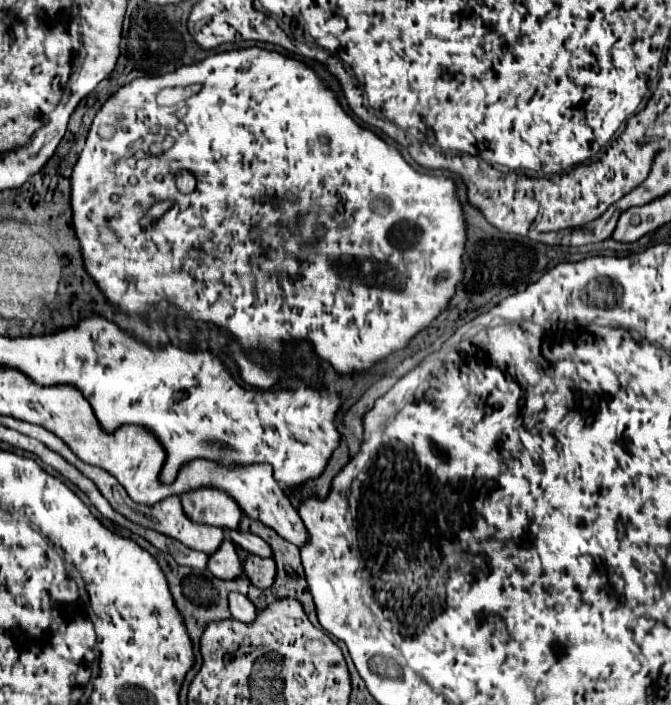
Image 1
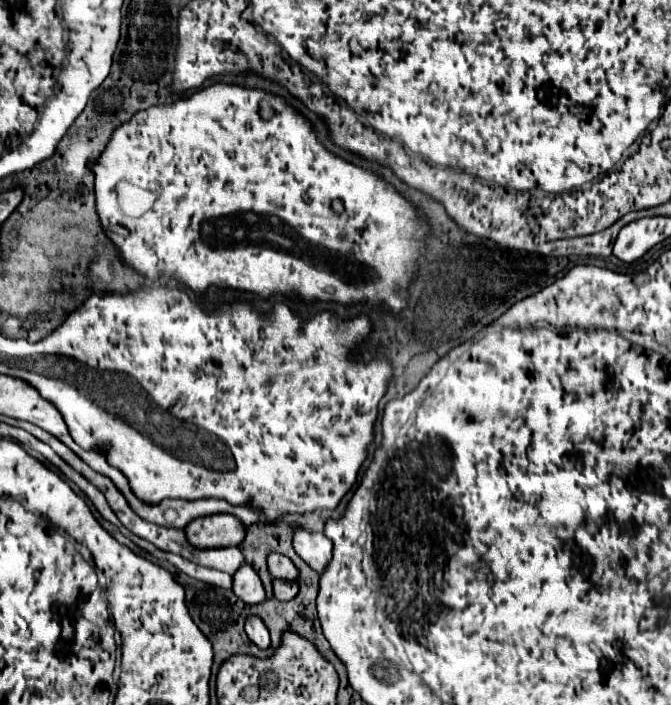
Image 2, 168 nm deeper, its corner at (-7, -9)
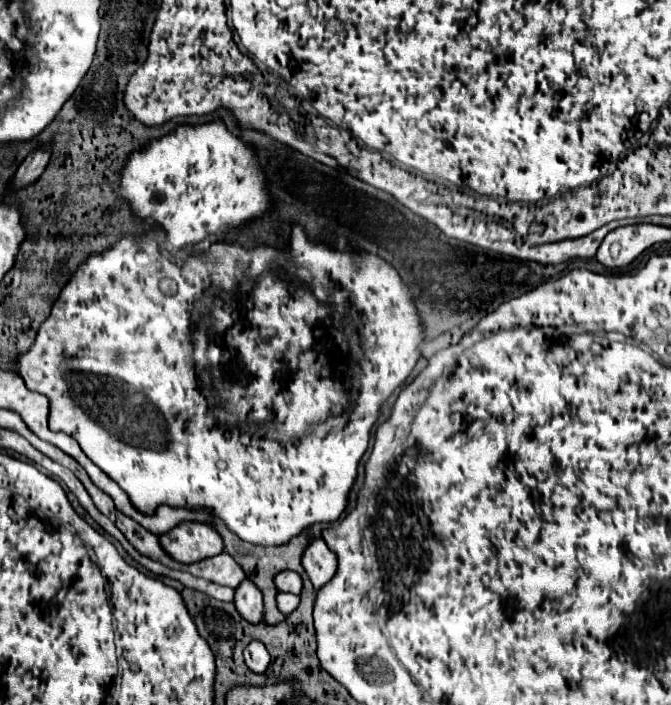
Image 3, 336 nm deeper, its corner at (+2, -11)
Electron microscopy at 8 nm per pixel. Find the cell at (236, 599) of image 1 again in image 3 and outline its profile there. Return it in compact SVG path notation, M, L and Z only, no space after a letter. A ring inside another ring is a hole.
M251 642L245 648L245 664L255 674L263 674L267 670L267 666L269 666L269 652L265 650L265 646L261 642Z

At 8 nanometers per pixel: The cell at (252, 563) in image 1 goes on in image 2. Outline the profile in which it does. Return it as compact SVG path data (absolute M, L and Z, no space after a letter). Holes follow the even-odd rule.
M280 578L272 580L272 588L274 588L274 598L288 602L298 594L298 584L296 582L280 582Z

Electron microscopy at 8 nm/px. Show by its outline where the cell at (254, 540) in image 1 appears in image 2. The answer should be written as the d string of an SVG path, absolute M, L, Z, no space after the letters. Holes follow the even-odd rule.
M270 554L268 556L268 570L274 578L286 578L286 580L296 580L298 570L292 564L290 558L284 558L282 554Z

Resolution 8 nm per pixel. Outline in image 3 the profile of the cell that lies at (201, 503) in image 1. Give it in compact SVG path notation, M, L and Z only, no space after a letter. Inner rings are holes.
M183 522L159 534L163 550L177 562L191 564L223 552L221 536L203 522Z

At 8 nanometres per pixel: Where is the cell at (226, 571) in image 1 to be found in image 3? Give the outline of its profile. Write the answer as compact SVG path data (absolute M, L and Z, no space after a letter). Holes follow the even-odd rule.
M245 580L235 590L235 606L247 622L251 622L251 624L263 622L263 596L261 596L259 588L255 588L255 584L251 584L251 580Z

